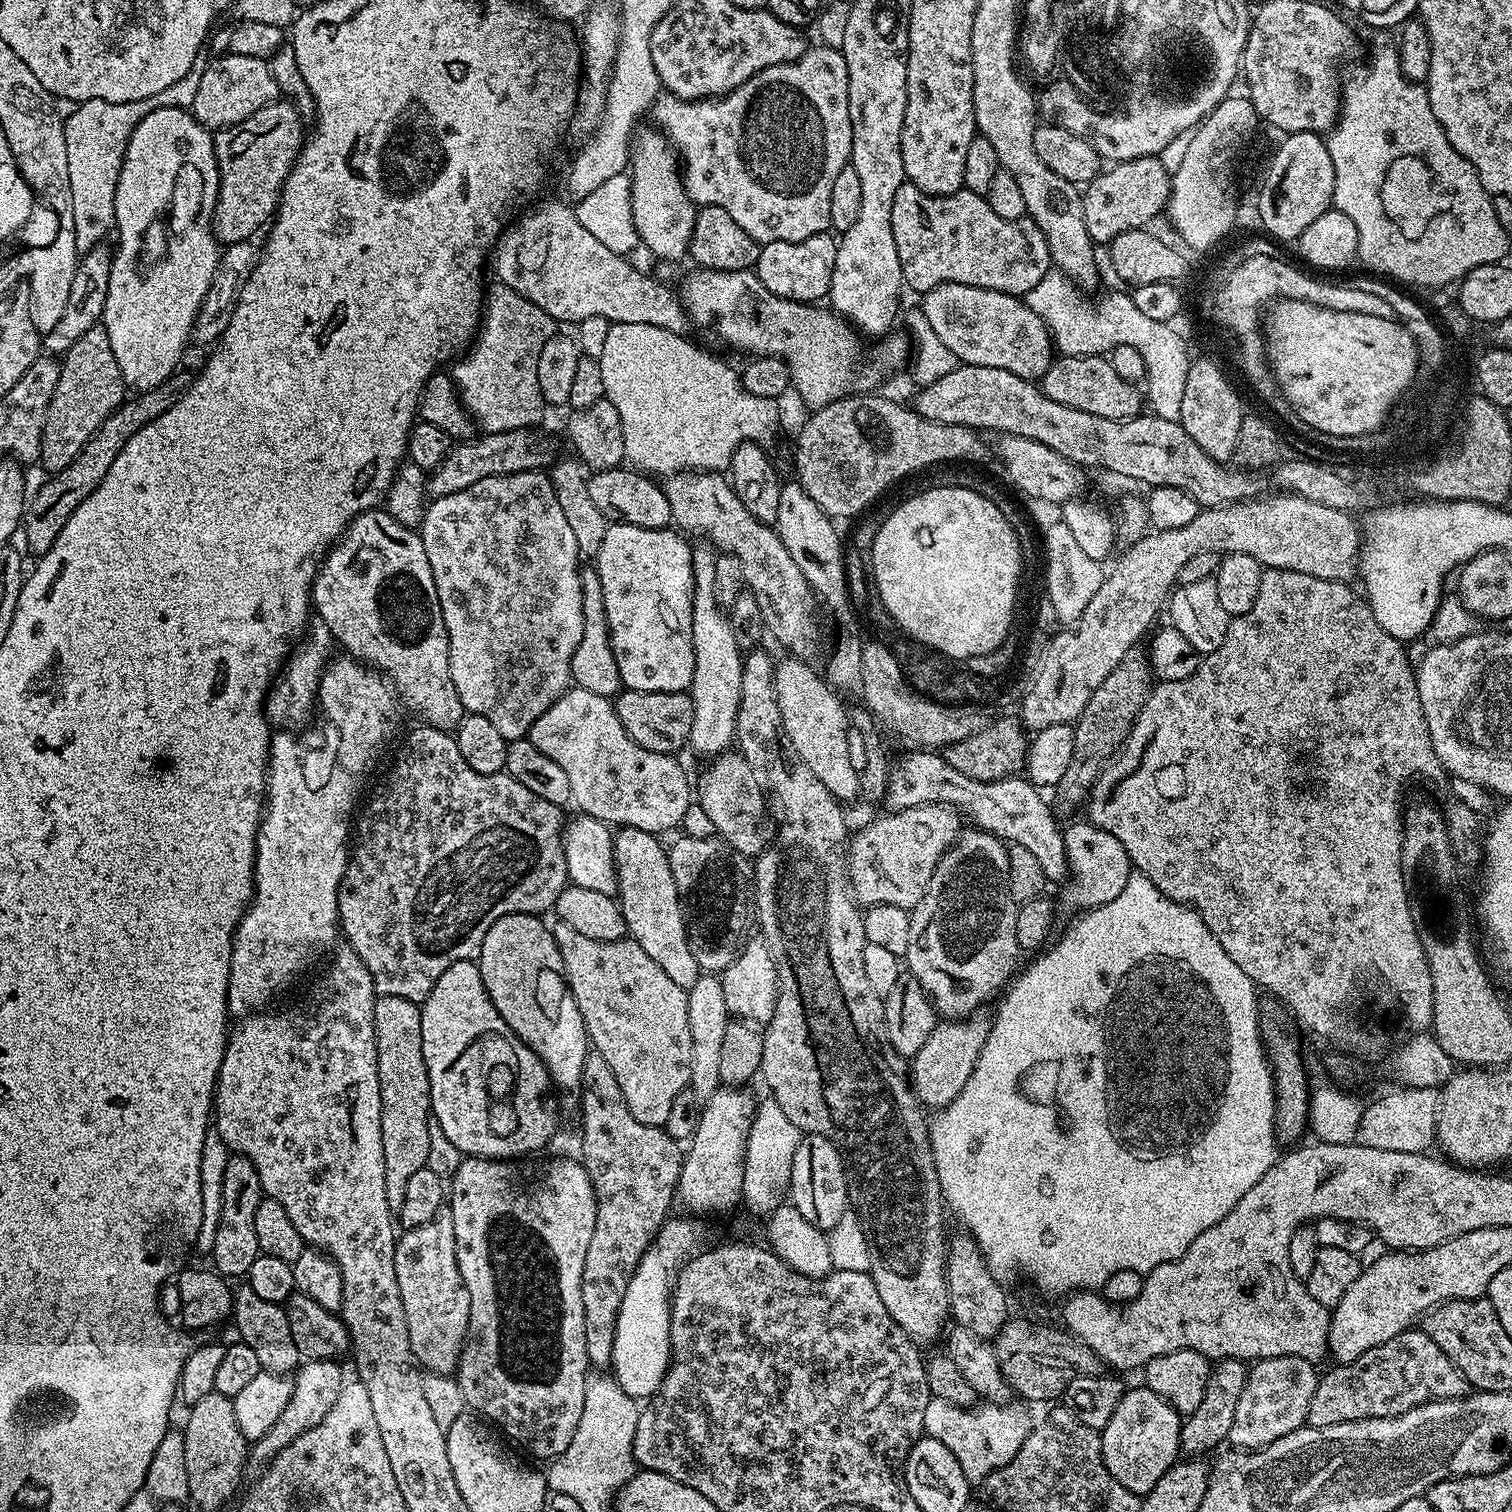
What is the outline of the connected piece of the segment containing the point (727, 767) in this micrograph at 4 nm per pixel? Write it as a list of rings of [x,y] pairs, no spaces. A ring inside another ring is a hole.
[[[736,750],[720,753],[709,764],[712,765],[709,766],[708,773],[701,778],[700,788],[698,784],[698,803],[702,810],[706,810],[710,822],[714,822],[719,839],[744,856],[759,856],[766,847],[764,836],[760,833],[760,823],[764,820],[765,792],[761,777],[747,758]]]

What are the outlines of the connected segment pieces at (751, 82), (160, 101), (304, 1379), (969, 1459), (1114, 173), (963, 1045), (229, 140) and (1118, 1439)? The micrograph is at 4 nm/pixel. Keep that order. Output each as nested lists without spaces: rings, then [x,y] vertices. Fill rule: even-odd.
[[[818,46],[809,47],[803,55],[789,64],[770,66],[758,74],[754,74],[742,86],[738,86],[733,92],[727,92],[724,96],[718,96],[711,100],[680,100],[674,93],[667,90],[661,91],[656,101],[652,103],[650,116],[653,116],[655,127],[659,129],[674,145],[679,159],[682,161],[682,175],[684,189],[688,197],[698,206],[709,204],[710,206],[722,206],[742,230],[760,245],[770,242],[802,242],[819,232],[828,232],[830,228],[830,190],[838,178],[838,173],[846,167],[852,159],[852,123],[850,122],[850,90],[848,89],[848,71],[846,70],[846,58],[839,48]]]
[[[201,67],[192,68],[186,78],[179,79],[172,86],[168,86],[162,93],[152,98],[140,99],[138,102],[112,103],[105,99],[90,99],[81,101],[69,117],[64,120],[64,133],[66,134],[66,160],[70,179],[71,205],[74,211],[75,248],[77,253],[85,254],[103,243],[113,233],[116,225],[116,192],[118,174],[121,173],[121,164],[124,161],[125,150],[128,149],[129,138],[136,129],[138,122],[148,114],[162,108],[191,109],[198,94],[201,82]]]
[[[304,1360],[303,1363],[295,1369],[292,1381],[292,1393],[290,1394],[290,1403],[286,1405],[286,1410],[282,1410],[282,1415],[276,1419],[274,1426],[270,1426],[267,1434],[262,1434],[262,1438],[251,1441],[248,1450],[248,1463],[246,1472],[249,1477],[259,1478],[269,1464],[274,1462],[274,1458],[294,1438],[302,1438],[306,1430],[314,1430],[334,1410],[334,1402],[338,1402],[338,1394],[342,1394],[346,1377],[339,1368],[336,1360]]]
[[[933,1398],[926,1406],[924,1430],[927,1435],[942,1442],[942,1446],[946,1446],[946,1450],[950,1450],[950,1454],[954,1454],[954,1458],[958,1460],[958,1466],[962,1466],[962,1474],[966,1474],[966,1478],[970,1482],[982,1482],[991,1472],[1006,1466],[1006,1462],[1010,1462],[1010,1458],[1014,1458],[1014,1454],[1018,1454],[1022,1442],[1026,1442],[1029,1432],[1034,1427],[1034,1420],[1028,1417],[1026,1409],[1004,1407],[1008,1406],[1001,1406],[996,1402],[980,1402],[970,1408],[959,1408],[950,1402],[942,1402]]]
[[[1143,156],[1137,160],[1121,160],[1113,163],[1109,170],[1101,171],[1083,189],[1084,205],[1082,214],[1086,214],[1086,230],[1090,234],[1092,243],[1097,246],[1108,246],[1116,236],[1124,231],[1134,231],[1148,226],[1156,215],[1165,211],[1168,196],[1172,192],[1172,177],[1170,168],[1163,164],[1163,159],[1154,156]]]
[[[973,1014],[967,1018],[952,1018],[947,1022],[937,1023],[936,1029],[926,1038],[926,1046],[910,1060],[910,1083],[916,1099],[928,1110],[939,1110],[946,1107],[966,1086],[970,1074],[980,1057],[982,1046],[992,1029],[989,1017]]]
[[[277,98],[267,104],[258,114],[250,114],[246,122],[238,122],[215,133],[216,161],[220,167],[220,189],[216,199],[216,212],[212,215],[212,231],[221,245],[253,239],[260,227],[267,225],[275,217],[280,207],[280,195],[292,168],[300,156],[300,149],[306,143],[305,121],[300,119],[300,111],[295,104],[284,98]]]
[[[1146,1386],[1140,1388],[1129,1387],[1124,1393],[1122,1402],[1118,1402],[1118,1410],[1106,1422],[1100,1432],[1101,1458],[1104,1460],[1106,1470],[1126,1490],[1143,1494],[1177,1463],[1181,1455],[1180,1427],[1182,1425],[1181,1413],[1174,1411],[1160,1396],[1154,1394]]]

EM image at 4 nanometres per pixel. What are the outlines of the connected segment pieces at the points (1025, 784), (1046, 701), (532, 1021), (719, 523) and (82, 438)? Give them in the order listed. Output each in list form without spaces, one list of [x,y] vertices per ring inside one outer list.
[[[912,750],[905,760],[897,764],[895,761],[888,777],[888,793],[884,795],[882,804],[888,812],[901,812],[923,804],[947,804],[967,819],[969,816],[979,831],[989,832],[1008,844],[1017,844],[1030,850],[1030,854],[1042,862],[1045,881],[1063,881],[1068,876],[1064,834],[1061,825],[1056,825],[1053,805],[1048,805],[1044,796],[1041,789],[1019,775],[982,782],[978,778],[966,778],[966,774],[954,770],[954,766],[950,766],[950,762],[946,762],[939,751]]]
[[[1261,494],[1250,500],[1239,500],[1237,504],[1223,504],[1217,508],[1201,508],[1200,513],[1195,516],[1193,520],[1186,526],[1182,526],[1178,530],[1162,530],[1157,532],[1155,530],[1149,531],[1138,542],[1127,545],[1123,549],[1124,552],[1120,557],[1115,557],[1116,565],[1112,569],[1107,569],[1105,578],[1098,586],[1096,593],[1090,598],[1090,602],[1086,606],[1086,610],[1081,614],[1079,620],[1075,621],[1074,626],[1068,626],[1065,630],[1057,631],[1056,635],[1047,641],[1048,645],[1044,648],[1044,653],[1040,656],[1040,673],[1036,676],[1036,681],[1033,682],[1029,688],[1024,692],[1025,701],[1020,705],[1020,717],[1023,727],[1029,733],[1035,734],[1038,730],[1046,730],[1046,726],[1058,726],[1059,724],[1072,724],[1079,715],[1082,714],[1083,707],[1086,702],[1090,701],[1090,696],[1094,694],[1098,686],[1103,680],[1114,671],[1115,667],[1122,662],[1130,649],[1137,647],[1141,642],[1140,639],[1144,635],[1149,635],[1148,627],[1156,620],[1156,615],[1161,615],[1162,609],[1165,607],[1166,601],[1169,599],[1170,593],[1173,591],[1174,585],[1177,583],[1178,570],[1182,570],[1182,566],[1190,558],[1194,558],[1194,554],[1199,552],[1214,552],[1217,554],[1227,554],[1230,552],[1237,552],[1238,554],[1250,554],[1250,558],[1254,558],[1264,568],[1277,568],[1278,570],[1298,570],[1298,574],[1311,574],[1314,578],[1322,578],[1323,580],[1342,580],[1345,582],[1351,581],[1358,572],[1358,557],[1362,547],[1362,528],[1359,523],[1356,524],[1349,513],[1342,510],[1334,510],[1334,506],[1322,506],[1322,502],[1314,502],[1305,496],[1298,496],[1295,494],[1284,494],[1288,496],[1267,496]]]
[[[530,912],[506,914],[486,930],[486,942],[482,942],[479,966],[482,982],[488,991],[488,997],[494,1002],[498,1014],[510,1026],[510,1030],[520,1039],[541,1062],[548,1067],[548,1077],[561,1093],[572,1092],[581,1087],[582,1072],[586,1066],[586,1058],[590,1051],[590,1041],[586,1022],[582,1018],[582,1010],[578,1010],[578,1002],[568,989],[564,979],[562,962],[558,954],[558,946],[552,937],[552,929],[543,924],[539,915]]]
[[[673,472],[663,477],[662,487],[677,529],[697,532],[713,548],[734,554],[743,562],[744,583],[747,591],[758,598],[758,606],[762,606],[764,627],[770,636],[795,659],[815,661],[820,652],[820,624],[812,602],[814,591],[775,527],[756,520],[742,504],[731,479],[719,472]]]
[[[103,323],[95,324],[63,353],[58,387],[54,390],[54,398],[50,398],[50,410],[46,410],[39,467],[44,467],[45,473],[55,474],[70,466],[70,462],[80,456],[82,446],[90,442],[106,418],[110,418],[112,411],[125,399],[126,385],[122,370],[118,370],[118,358],[114,358],[114,349],[110,346],[110,334],[106,334]]]

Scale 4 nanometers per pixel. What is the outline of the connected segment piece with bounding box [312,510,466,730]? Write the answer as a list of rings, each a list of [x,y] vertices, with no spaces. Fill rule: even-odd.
[[[373,510],[363,512],[362,515],[352,519],[348,529],[344,535],[328,549],[327,556],[324,557],[319,565],[316,577],[312,583],[312,608],[315,615],[322,618],[322,622],[330,628],[335,643],[345,648],[349,657],[355,658],[363,662],[369,669],[375,670],[377,673],[386,674],[390,681],[399,703],[405,709],[408,708],[416,716],[421,716],[425,725],[442,728],[445,730],[455,730],[459,728],[460,721],[464,719],[466,713],[462,702],[458,698],[458,690],[454,686],[454,678],[450,674],[450,654],[448,653],[448,634],[446,632],[446,622],[442,616],[442,602],[438,602],[438,586],[434,586],[434,574],[430,568],[430,558],[426,558],[426,546],[422,542],[419,531],[414,528],[402,526],[402,522],[398,522],[386,510]]]

